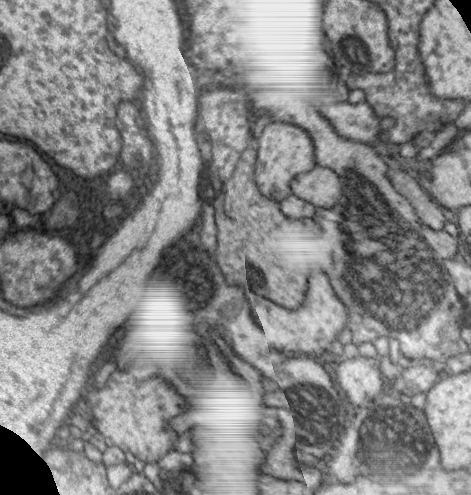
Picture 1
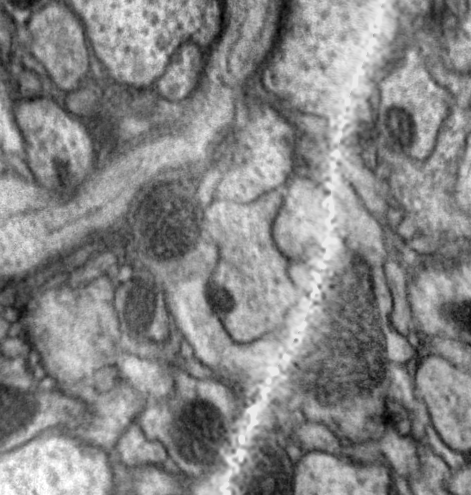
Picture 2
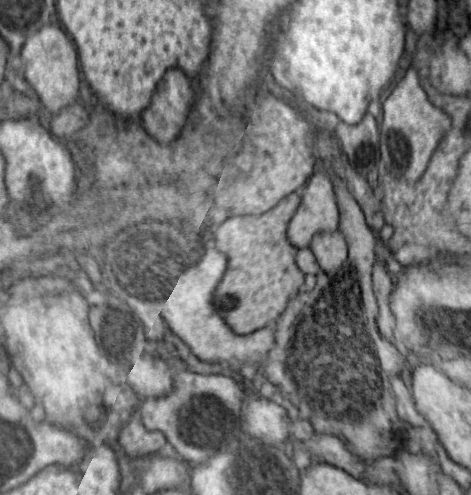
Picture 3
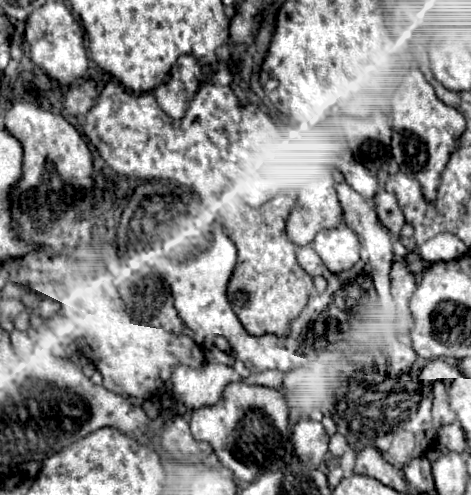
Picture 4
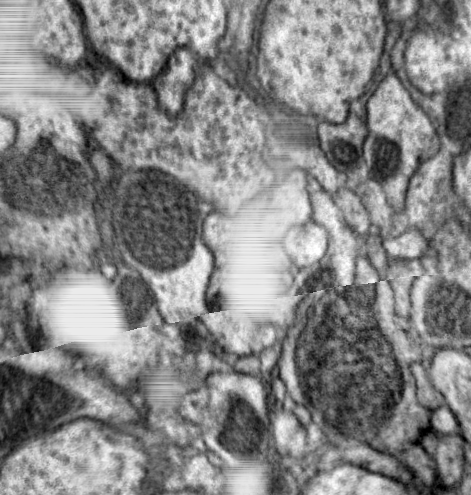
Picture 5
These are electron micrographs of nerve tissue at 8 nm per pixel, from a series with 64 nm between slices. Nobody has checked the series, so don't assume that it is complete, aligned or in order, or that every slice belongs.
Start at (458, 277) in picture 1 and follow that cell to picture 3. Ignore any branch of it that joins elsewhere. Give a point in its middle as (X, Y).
(409, 415)

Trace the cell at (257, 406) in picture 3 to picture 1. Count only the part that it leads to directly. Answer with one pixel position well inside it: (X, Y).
(362, 381)

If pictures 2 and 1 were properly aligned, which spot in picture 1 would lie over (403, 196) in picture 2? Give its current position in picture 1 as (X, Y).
(385, 109)

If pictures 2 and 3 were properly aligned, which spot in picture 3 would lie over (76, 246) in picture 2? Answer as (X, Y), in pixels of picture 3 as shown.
(45, 255)

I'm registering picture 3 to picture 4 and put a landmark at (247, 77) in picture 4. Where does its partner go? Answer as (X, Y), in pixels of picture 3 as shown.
(242, 94)

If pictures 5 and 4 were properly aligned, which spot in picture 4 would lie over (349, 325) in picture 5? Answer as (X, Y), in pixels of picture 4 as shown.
(348, 338)

